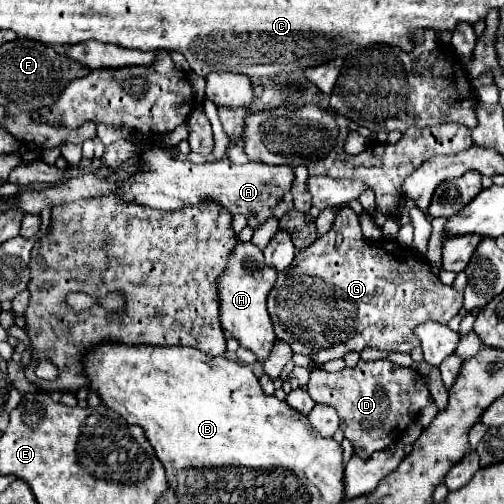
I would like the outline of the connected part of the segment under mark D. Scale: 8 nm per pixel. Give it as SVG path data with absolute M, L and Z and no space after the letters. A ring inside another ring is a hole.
M359 360L355 368L343 368L339 372L317 368L311 372L307 392L317 404L329 404L337 410L345 438L353 442L355 452L361 458L369 458L373 452L395 444L405 428L417 418L419 410L435 402L419 372L397 366L391 360Z

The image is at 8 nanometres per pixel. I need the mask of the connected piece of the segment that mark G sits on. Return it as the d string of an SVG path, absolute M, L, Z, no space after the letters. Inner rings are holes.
M343 208L333 228L319 236L311 246L299 250L295 266L283 270L267 298L269 316L279 340L287 342L293 352L309 356L315 364L341 358L345 352L363 348L379 348L385 352L411 352L419 346L413 328L433 320L447 324L463 306L463 294L453 286L443 284L431 270L425 258L415 256L395 240L367 240L359 228L359 216L351 208Z

